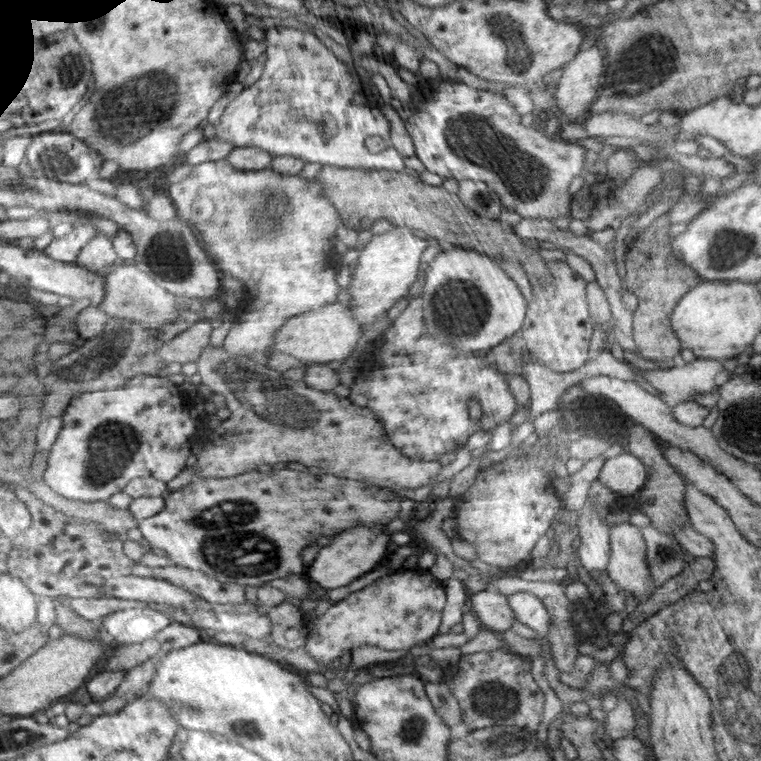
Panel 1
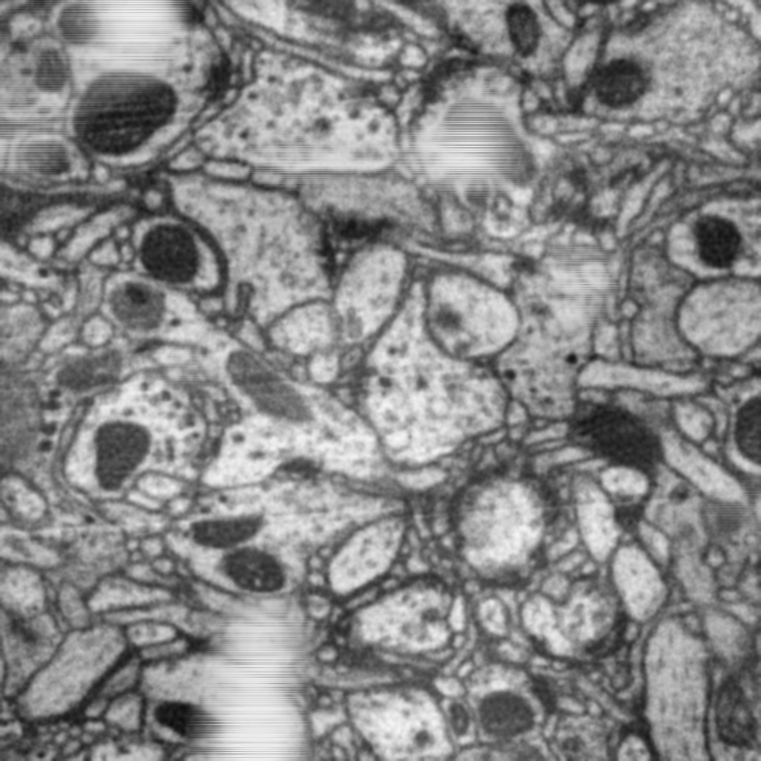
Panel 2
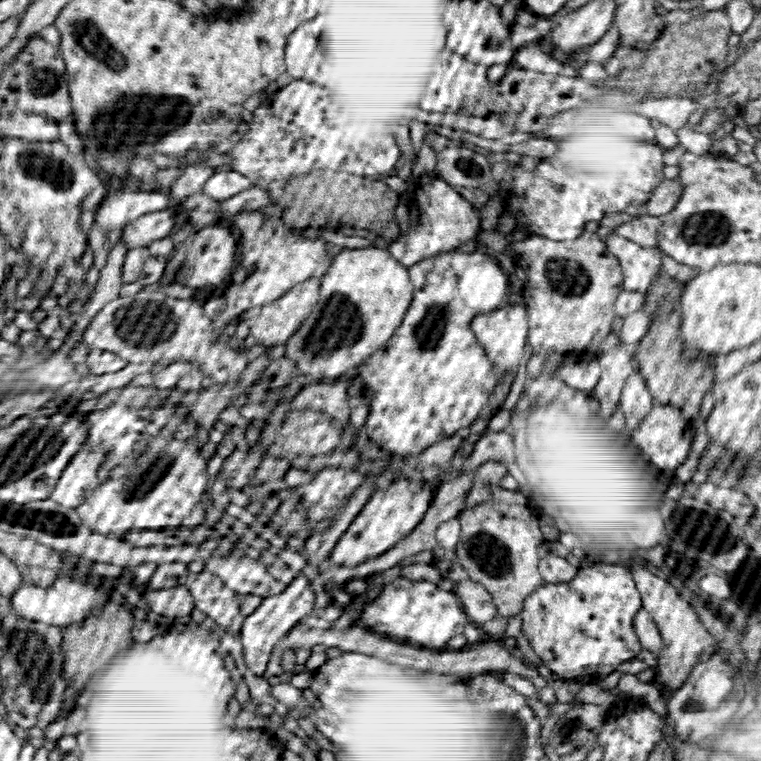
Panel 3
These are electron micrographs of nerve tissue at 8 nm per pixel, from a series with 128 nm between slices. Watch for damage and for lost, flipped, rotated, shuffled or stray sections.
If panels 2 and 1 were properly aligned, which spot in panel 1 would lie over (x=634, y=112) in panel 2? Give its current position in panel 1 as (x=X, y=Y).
(x=643, y=108)

